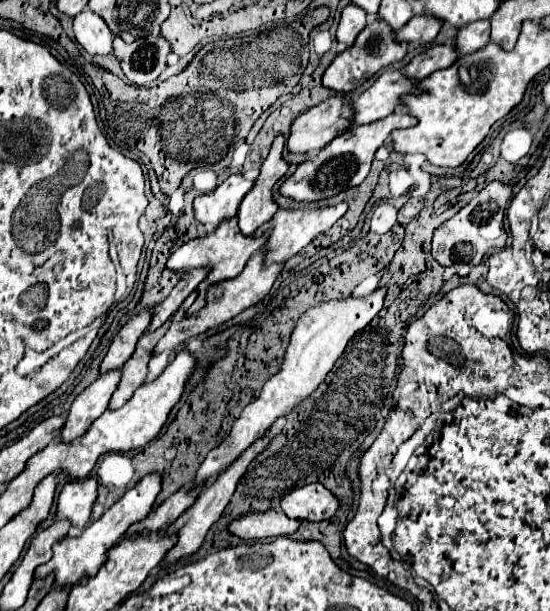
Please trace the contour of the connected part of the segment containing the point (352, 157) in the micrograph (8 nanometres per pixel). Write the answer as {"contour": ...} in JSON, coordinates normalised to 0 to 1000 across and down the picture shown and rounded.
{"contour":[[[716,183],[680,203],[662,203],[662,206],[644,206],[629,213],[622,223],[611,223],[582,252],[560,259],[553,268],[538,275],[538,282],[516,295],[509,304],[509,314],[516,321],[535,324],[538,331],[578,331],[585,324],[600,324],[629,308],[651,304],[662,298],[662,291],[673,282],[673,268],[680,259],[680,249],[695,239],[695,232],[709,223],[713,213],[720,209],[745,209],[756,206],[760,196],[738,183]]]}

